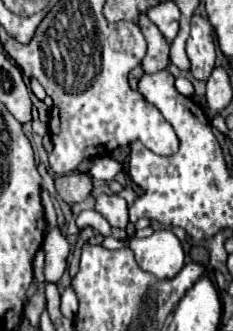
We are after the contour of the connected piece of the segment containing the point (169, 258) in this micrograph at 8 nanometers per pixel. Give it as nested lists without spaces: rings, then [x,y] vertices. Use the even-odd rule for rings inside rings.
[[[154,230],[148,238],[132,238],[122,244],[112,236],[105,237],[102,246],[106,249],[117,250],[128,247],[142,270],[152,272],[156,278],[174,278],[184,266],[184,248],[174,232],[170,230]]]

